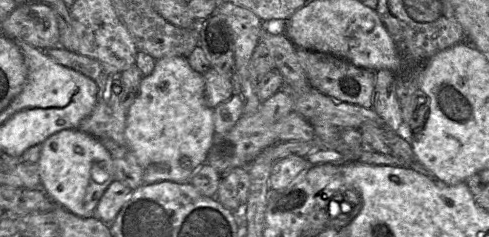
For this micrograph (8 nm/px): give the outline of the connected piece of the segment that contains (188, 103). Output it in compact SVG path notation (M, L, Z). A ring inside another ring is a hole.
M165 57L156 60L153 72L142 78L140 83L139 92L133 104L127 110L127 119L125 127L125 138L128 150L131 151L139 163L142 173L144 184L152 184L159 181L172 181L176 183L189 183L193 173L206 162L207 154L212 144L214 131L213 122L213 109L207 105L205 96L205 80L203 74L193 70L187 60L187 57Z

